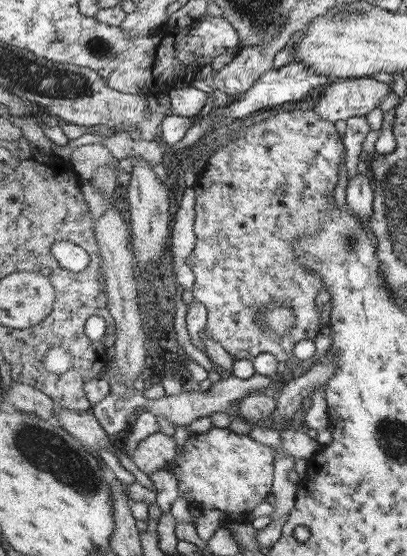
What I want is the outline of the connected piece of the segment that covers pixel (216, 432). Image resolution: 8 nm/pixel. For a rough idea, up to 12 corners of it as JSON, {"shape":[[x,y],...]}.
{"shape":[[211,426],[167,463],[188,504],[243,522],[273,450]]}

